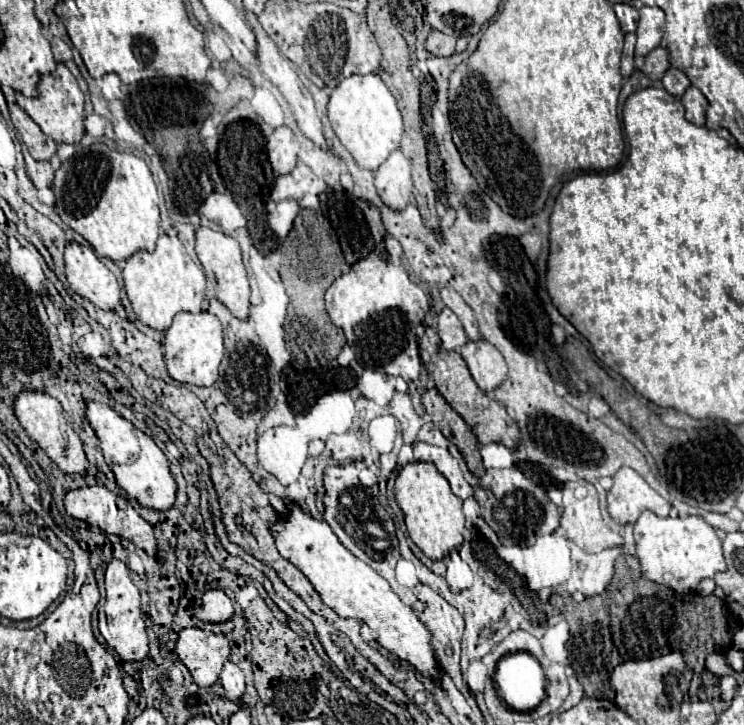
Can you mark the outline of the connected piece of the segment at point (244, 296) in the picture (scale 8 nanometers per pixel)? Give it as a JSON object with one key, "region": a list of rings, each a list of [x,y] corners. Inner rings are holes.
{"region":[[[198,226],[196,228],[196,254],[198,254],[198,260],[202,262],[204,270],[214,274],[214,278],[216,278],[218,300],[236,318],[244,320],[248,316],[248,308],[250,308],[250,286],[248,286],[246,268],[242,264],[242,254],[240,254],[238,242],[232,236],[226,236],[224,232],[216,232],[216,230],[210,230],[206,226]]]}

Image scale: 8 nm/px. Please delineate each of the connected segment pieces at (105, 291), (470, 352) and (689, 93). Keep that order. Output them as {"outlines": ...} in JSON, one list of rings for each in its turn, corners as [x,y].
{"outlines":[[[[70,242],[64,250],[64,264],[66,280],[74,292],[102,310],[114,310],[120,304],[120,286],[116,276],[102,264],[90,246]]],[[[486,340],[480,342],[468,342],[460,348],[462,358],[466,360],[474,382],[486,392],[494,392],[506,378],[508,366],[504,362],[504,356]]],[[[690,86],[680,100],[682,100],[684,108],[686,108],[686,118],[692,124],[696,124],[696,126],[704,126],[704,122],[706,122],[706,108],[708,108],[706,96],[698,88]]]]}

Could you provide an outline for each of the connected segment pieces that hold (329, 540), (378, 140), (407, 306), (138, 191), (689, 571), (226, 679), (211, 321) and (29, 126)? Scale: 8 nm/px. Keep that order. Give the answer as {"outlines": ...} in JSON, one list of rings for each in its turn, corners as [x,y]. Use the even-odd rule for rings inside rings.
{"outlines":[[[[290,502],[288,512],[270,524],[278,552],[290,560],[316,588],[324,604],[328,604],[342,618],[356,618],[378,632],[378,644],[410,662],[422,676],[438,680],[438,660],[434,656],[426,626],[416,618],[414,610],[406,606],[390,588],[390,584],[372,570],[366,562],[358,560],[350,550],[342,546],[330,524],[312,518],[298,504]]],[[[354,74],[344,78],[330,94],[328,118],[340,142],[366,170],[376,170],[376,166],[380,166],[380,162],[400,146],[402,116],[392,92],[378,74]]],[[[386,236],[386,240],[380,242],[380,250],[376,250],[372,258],[356,262],[348,274],[334,280],[334,284],[326,290],[326,310],[330,314],[332,324],[342,326],[346,340],[356,354],[356,360],[364,368],[382,370],[386,374],[402,376],[406,382],[412,382],[420,376],[420,354],[418,354],[416,332],[424,320],[424,314],[428,312],[428,296],[420,286],[416,286],[408,278],[400,258],[402,258],[402,248],[398,240]],[[382,252],[388,252],[388,260],[382,258]]],[[[92,144],[80,154],[62,162],[54,184],[58,216],[88,240],[96,254],[124,262],[136,250],[154,250],[160,236],[158,190],[144,158],[132,152],[116,152],[106,144]]],[[[644,512],[634,524],[636,554],[642,566],[642,574],[648,580],[664,584],[678,594],[688,594],[700,584],[700,580],[712,578],[716,572],[726,570],[724,537],[728,534],[722,529],[712,528],[700,516],[660,518],[654,512]]],[[[226,662],[220,680],[224,686],[226,698],[232,702],[238,702],[244,694],[244,672],[234,662]]],[[[180,312],[174,316],[172,326],[166,330],[164,340],[164,362],[168,374],[182,384],[194,386],[212,386],[218,378],[218,366],[224,356],[224,342],[222,342],[222,326],[220,320],[210,312]]],[[[18,104],[10,106],[9,115],[12,124],[20,132],[24,144],[28,146],[28,152],[32,154],[32,158],[36,158],[36,160],[50,160],[52,154],[56,152],[58,144],[50,136],[46,136],[40,130],[40,126]]]]}

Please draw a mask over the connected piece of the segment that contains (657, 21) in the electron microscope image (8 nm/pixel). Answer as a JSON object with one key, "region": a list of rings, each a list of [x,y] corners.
{"region":[[[642,6],[640,8],[640,20],[636,28],[636,56],[646,56],[654,48],[660,46],[662,34],[664,34],[664,12],[660,8],[652,6]]]}

